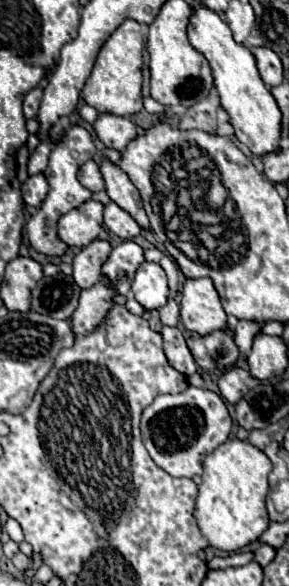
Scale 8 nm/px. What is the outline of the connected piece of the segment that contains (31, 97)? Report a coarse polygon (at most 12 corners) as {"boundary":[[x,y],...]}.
{"boundary":[[34,88],[24,98],[24,116],[38,114],[42,88]]}

